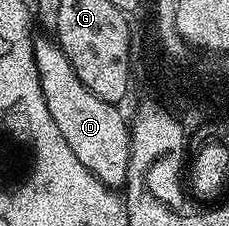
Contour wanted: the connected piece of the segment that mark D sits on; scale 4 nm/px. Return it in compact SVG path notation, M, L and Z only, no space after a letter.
M39 35L34 38L34 43L33 59L37 65L41 95L45 97L45 107L49 107L49 115L53 115L53 123L57 123L57 131L61 131L73 155L81 159L83 166L101 184L108 187L126 186L131 154L128 118L123 118L118 104L93 95L93 91L89 91L89 87L77 79L77 71L73 71L73 63L69 63L58 40Z

